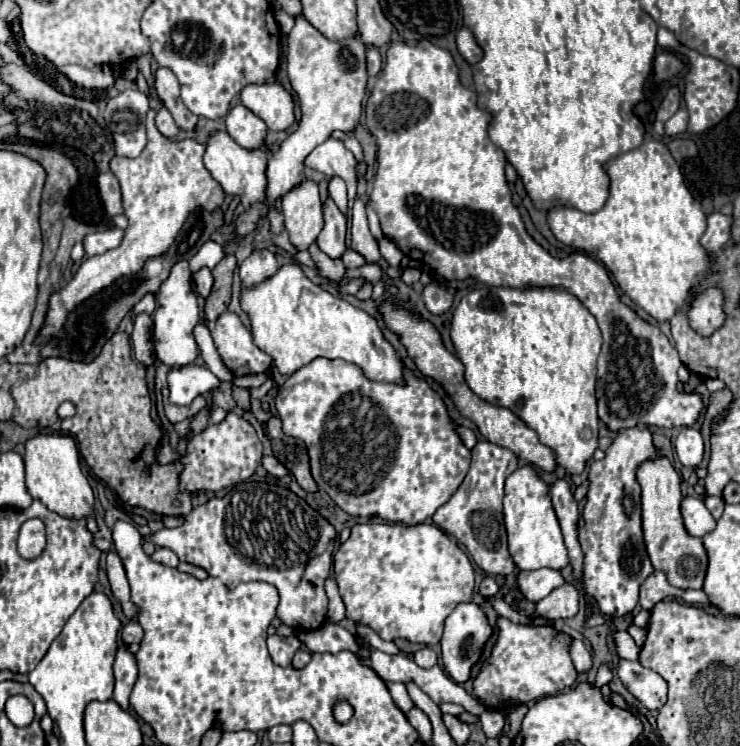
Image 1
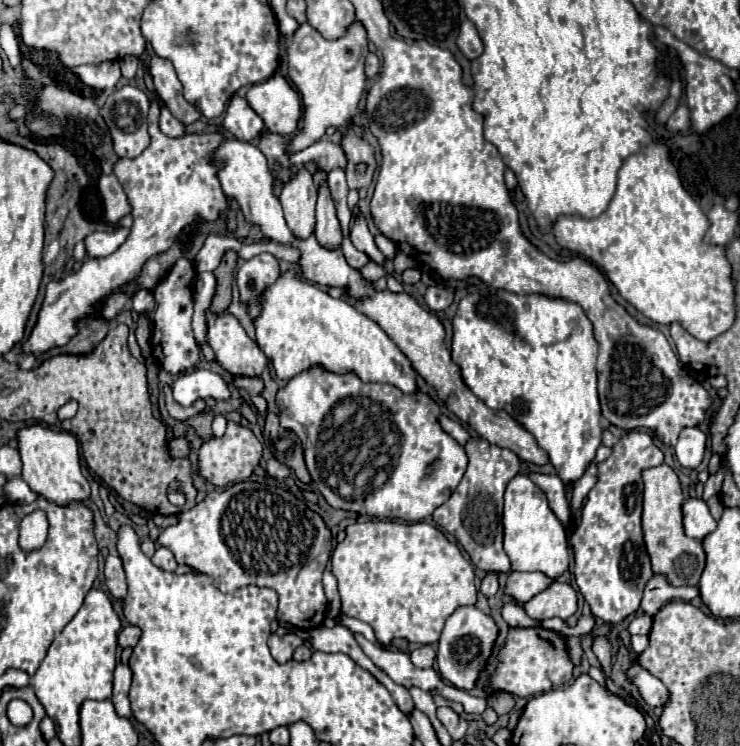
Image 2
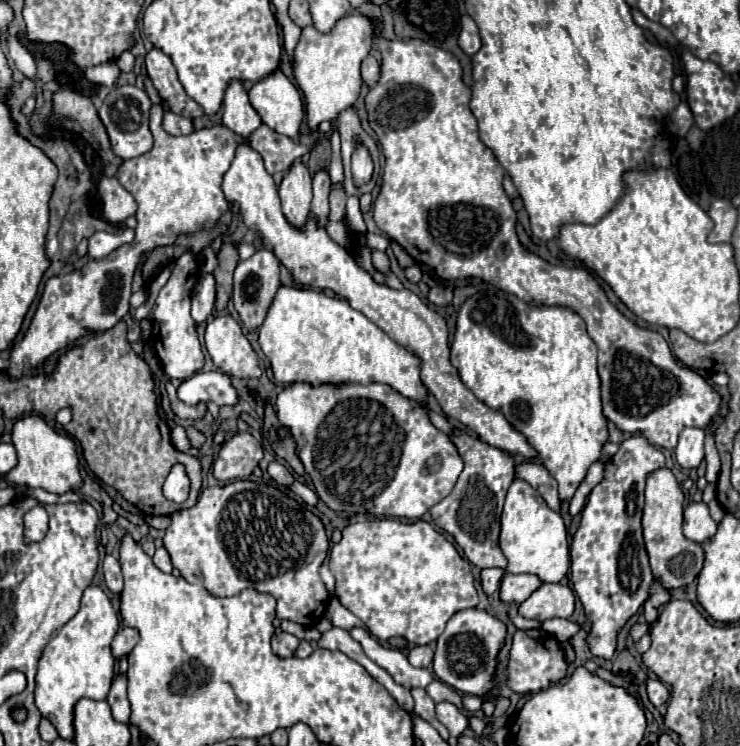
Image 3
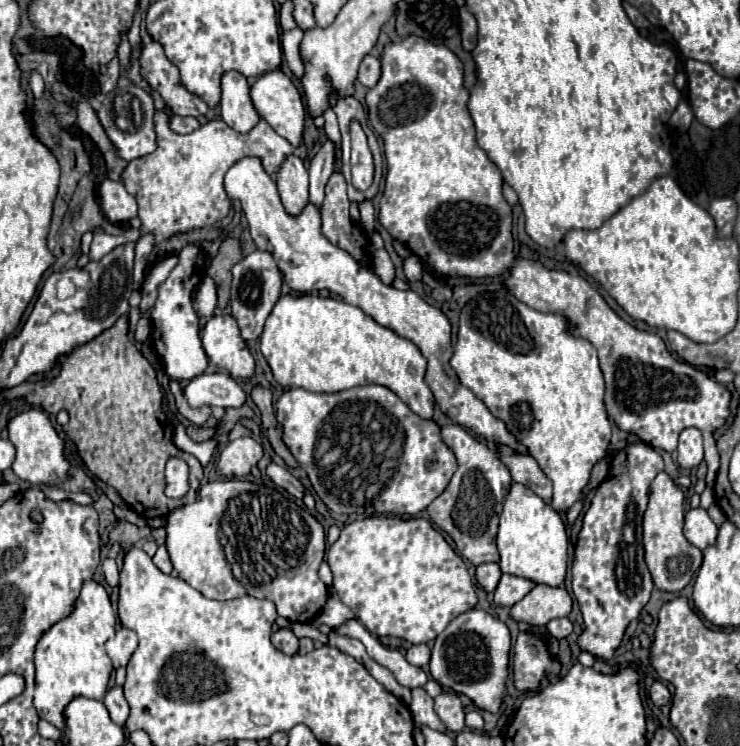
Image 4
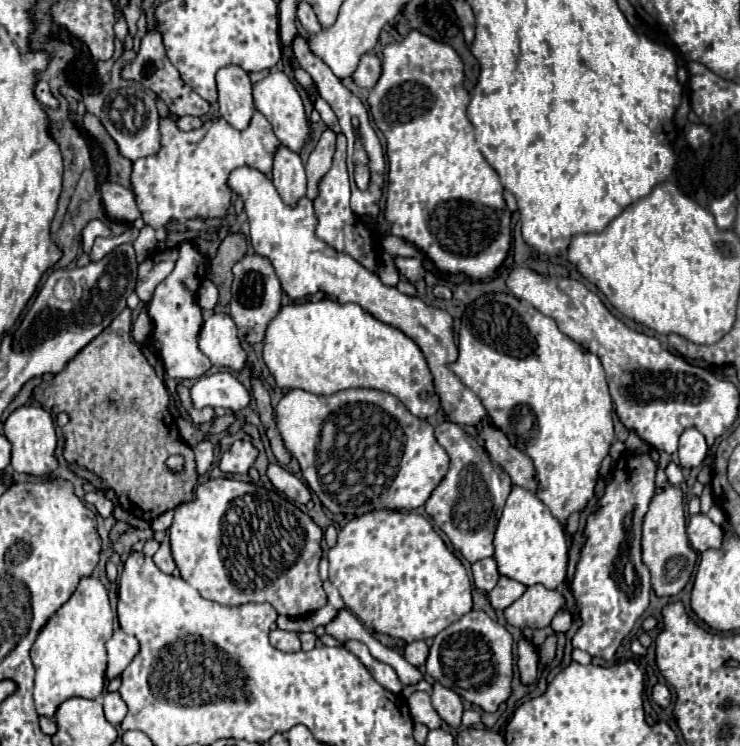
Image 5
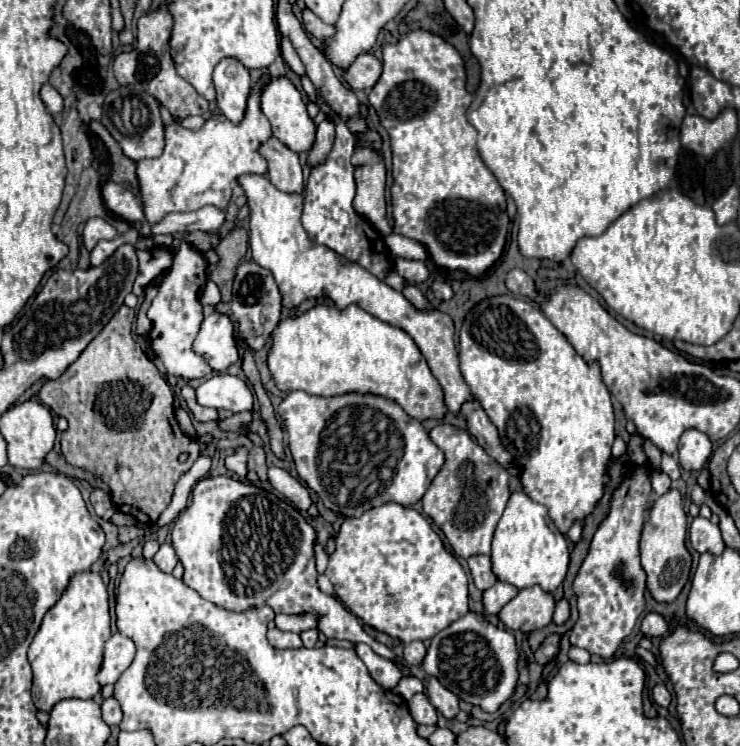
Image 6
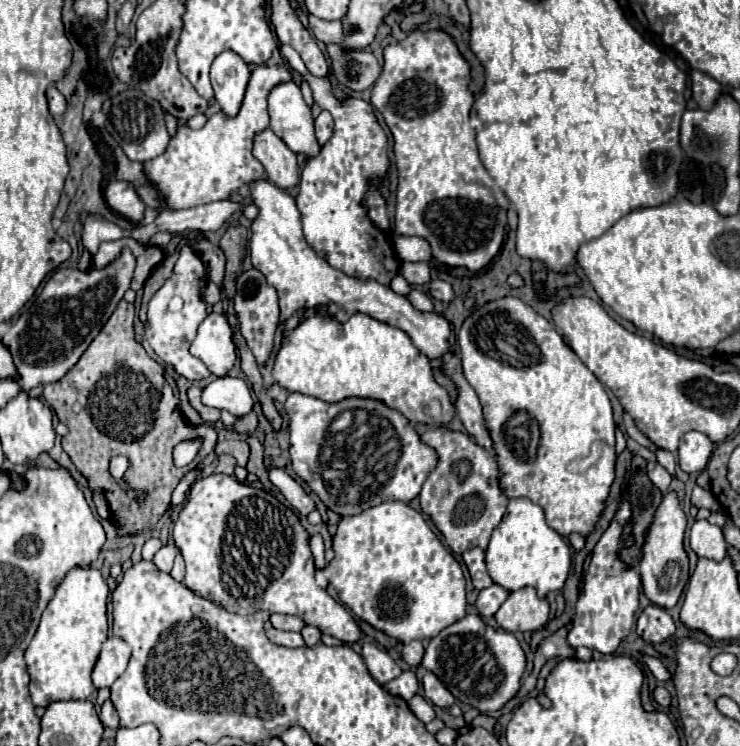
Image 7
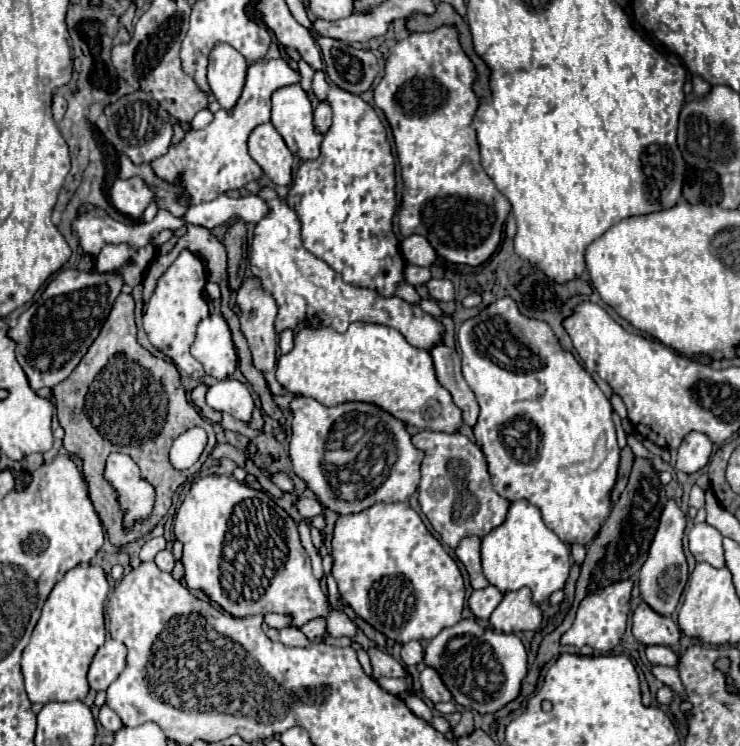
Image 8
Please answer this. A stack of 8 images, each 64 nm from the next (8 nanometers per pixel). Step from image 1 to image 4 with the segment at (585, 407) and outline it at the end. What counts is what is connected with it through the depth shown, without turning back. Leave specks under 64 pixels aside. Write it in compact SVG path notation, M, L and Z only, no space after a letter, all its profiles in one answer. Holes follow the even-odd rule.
M498 290L480 294L462 308L458 342L450 366L456 370L460 382L470 388L498 420L504 420L508 432L526 446L528 454L552 480L554 494L550 506L556 512L568 512L574 502L582 500L584 488L590 484L590 472L594 464L606 456L612 436L604 404L606 386L596 348L588 340L572 336L562 316L538 312L516 300L510 292Z

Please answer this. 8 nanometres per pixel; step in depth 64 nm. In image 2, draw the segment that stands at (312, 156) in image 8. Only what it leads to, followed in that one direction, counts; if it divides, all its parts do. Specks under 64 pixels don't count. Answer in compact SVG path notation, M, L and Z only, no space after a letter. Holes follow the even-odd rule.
M272 74L268 80L254 84L246 100L250 108L264 120L266 128L276 134L294 134L302 116L300 96L282 74Z

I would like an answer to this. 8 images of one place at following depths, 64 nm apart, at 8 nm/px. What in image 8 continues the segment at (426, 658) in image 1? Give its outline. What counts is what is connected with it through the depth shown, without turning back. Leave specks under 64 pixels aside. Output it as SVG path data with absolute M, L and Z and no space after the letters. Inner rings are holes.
M408 642L408 644L402 646L400 656L402 656L402 662L406 666L416 666L416 664L420 664L424 660L424 650L422 650L420 642Z

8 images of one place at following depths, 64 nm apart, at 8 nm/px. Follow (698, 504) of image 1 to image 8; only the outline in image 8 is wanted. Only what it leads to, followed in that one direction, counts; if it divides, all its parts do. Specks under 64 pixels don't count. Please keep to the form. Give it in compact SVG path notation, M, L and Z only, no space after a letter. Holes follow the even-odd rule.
M706 522L696 524L688 534L688 548L696 562L708 562L714 568L724 568L722 534L714 526Z

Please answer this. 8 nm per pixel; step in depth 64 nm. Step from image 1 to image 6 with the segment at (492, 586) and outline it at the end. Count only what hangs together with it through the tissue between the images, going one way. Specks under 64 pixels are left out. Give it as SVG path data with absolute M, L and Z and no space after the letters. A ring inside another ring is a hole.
M484 554L470 556L468 568L470 568L472 580L474 580L478 590L488 590L490 586L494 586L496 576L492 574L492 568L490 568L490 556L484 556Z

